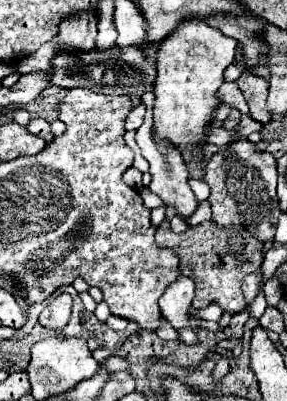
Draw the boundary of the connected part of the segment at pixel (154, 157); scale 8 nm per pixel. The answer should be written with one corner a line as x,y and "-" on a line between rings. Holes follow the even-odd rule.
145,115
143,125
137,129
137,145
141,147
143,157
145,157
145,159
149,161
149,165
151,165
149,173
151,173
153,179
151,179
151,183
149,183
149,191
155,193
155,195
159,195
165,205
177,207
177,215
181,215
183,219
187,219
187,217
195,211
195,207
197,207
195,195
193,195
193,191
191,191
189,185
187,185
187,179
189,179
187,167
185,167
183,157
181,157
181,151
179,151
177,147
171,147
167,141
161,141
161,139
155,137
151,115
-
159,145
165,145
165,151
161,151

